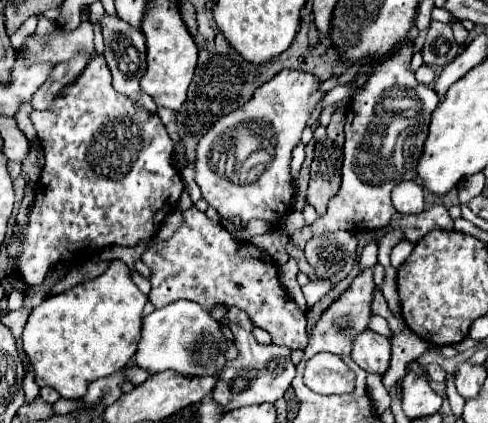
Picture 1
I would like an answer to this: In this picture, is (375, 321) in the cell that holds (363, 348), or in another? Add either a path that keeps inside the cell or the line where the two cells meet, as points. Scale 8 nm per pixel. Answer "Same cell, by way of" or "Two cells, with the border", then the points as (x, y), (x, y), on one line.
Two cells, with the border (368, 329), (373, 330), (376, 334), (380, 334), (380, 336), (391, 339)

